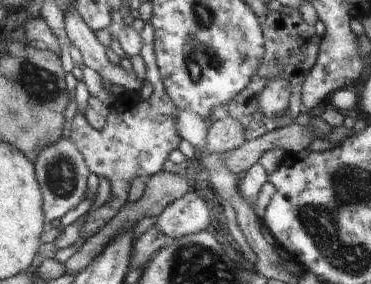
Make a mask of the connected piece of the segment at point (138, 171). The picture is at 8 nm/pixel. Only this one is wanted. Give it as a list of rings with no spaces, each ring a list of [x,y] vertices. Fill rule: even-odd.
[[[151,22],[145,24],[144,28],[140,31],[140,37],[142,39],[140,55],[145,62],[147,76],[150,80],[153,80],[154,83],[154,90],[150,99],[144,100],[140,95],[134,94],[134,98],[136,98],[136,102],[134,102],[132,96],[130,96],[130,100],[126,100],[126,104],[130,102],[130,106],[134,107],[128,109],[123,108],[122,110],[117,111],[112,108],[111,113],[108,115],[106,126],[101,131],[94,130],[80,111],[75,114],[72,121],[69,137],[75,142],[78,150],[82,153],[83,159],[90,172],[94,172],[94,174],[99,177],[104,176],[104,178],[110,182],[111,186],[109,199],[100,208],[86,213],[83,216],[83,223],[80,229],[81,241],[88,240],[101,226],[104,226],[107,223],[109,218],[116,216],[119,210],[127,203],[128,191],[133,178],[140,176],[140,178],[147,179],[162,171],[164,162],[168,160],[168,154],[170,154],[172,150],[178,148],[178,143],[181,141],[181,138],[178,136],[175,129],[175,118],[180,110],[178,110],[177,106],[166,94],[162,79],[158,76],[159,68],[154,52],[154,28],[152,28]]]

